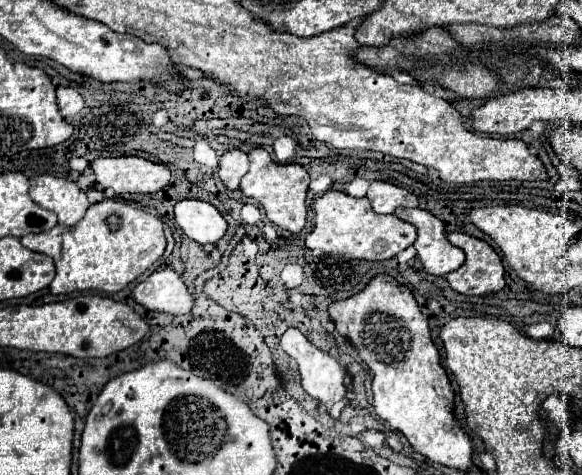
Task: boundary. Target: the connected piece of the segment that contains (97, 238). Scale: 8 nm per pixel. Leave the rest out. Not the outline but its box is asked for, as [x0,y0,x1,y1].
[22,200,166,294]

